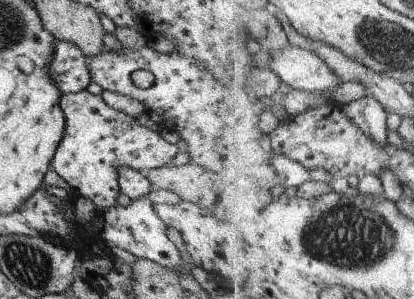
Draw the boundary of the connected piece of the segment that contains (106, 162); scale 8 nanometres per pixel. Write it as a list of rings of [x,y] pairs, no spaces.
[[[79,90],[75,93],[62,93],[59,96],[59,108],[63,112],[65,130],[61,141],[51,158],[50,165],[57,176],[75,192],[77,197],[88,198],[95,205],[97,213],[102,213],[117,205],[116,198],[120,191],[117,183],[117,172],[121,163],[131,165],[135,169],[157,169],[170,163],[178,152],[175,144],[167,144],[163,140],[162,133],[149,130],[140,126],[135,119],[109,108],[103,102],[101,96],[93,96],[87,90]]]

